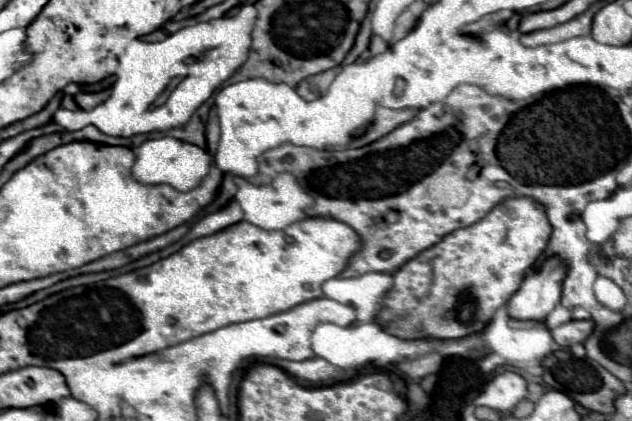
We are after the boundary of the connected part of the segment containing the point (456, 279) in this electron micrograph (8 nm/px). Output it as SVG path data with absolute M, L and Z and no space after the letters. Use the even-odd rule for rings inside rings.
M530 197L504 199L500 205L496 205L486 217L482 217L474 225L446 235L440 243L422 251L418 257L402 265L400 271L394 275L394 287L386 293L382 301L378 323L388 333L396 333L398 337L406 337L406 339L414 339L414 337L462 339L478 329L484 329L492 321L496 309L502 307L518 291L526 271L534 265L534 261L546 249L550 233L552 233L552 227L546 215L546 207L542 207L542 203ZM460 293L468 293L478 305L476 321L472 327L466 327L456 319L454 307Z

